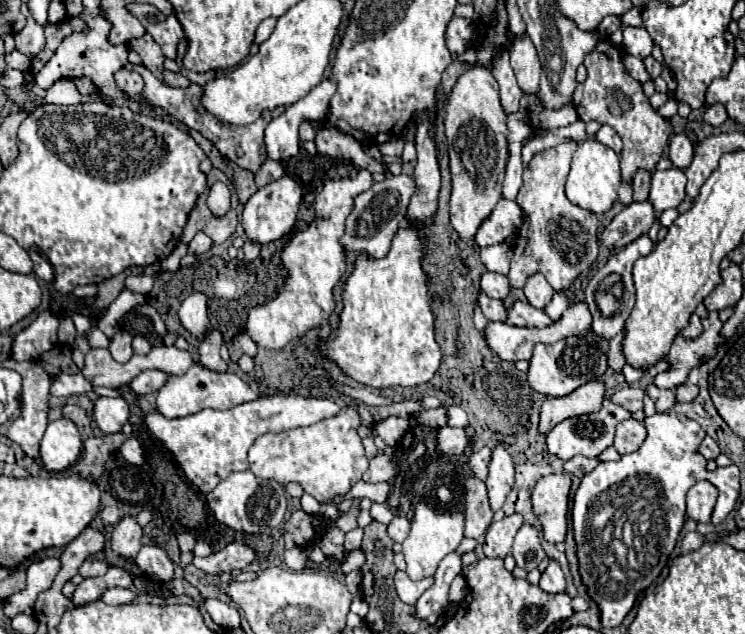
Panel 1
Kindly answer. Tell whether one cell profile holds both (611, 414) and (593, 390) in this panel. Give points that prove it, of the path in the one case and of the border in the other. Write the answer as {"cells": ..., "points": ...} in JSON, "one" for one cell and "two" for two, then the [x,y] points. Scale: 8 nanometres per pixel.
{"cells":"two","points":[[545,434],[548,434],[564,419],[579,418],[600,412],[605,404],[605,400],[608,399]]}

